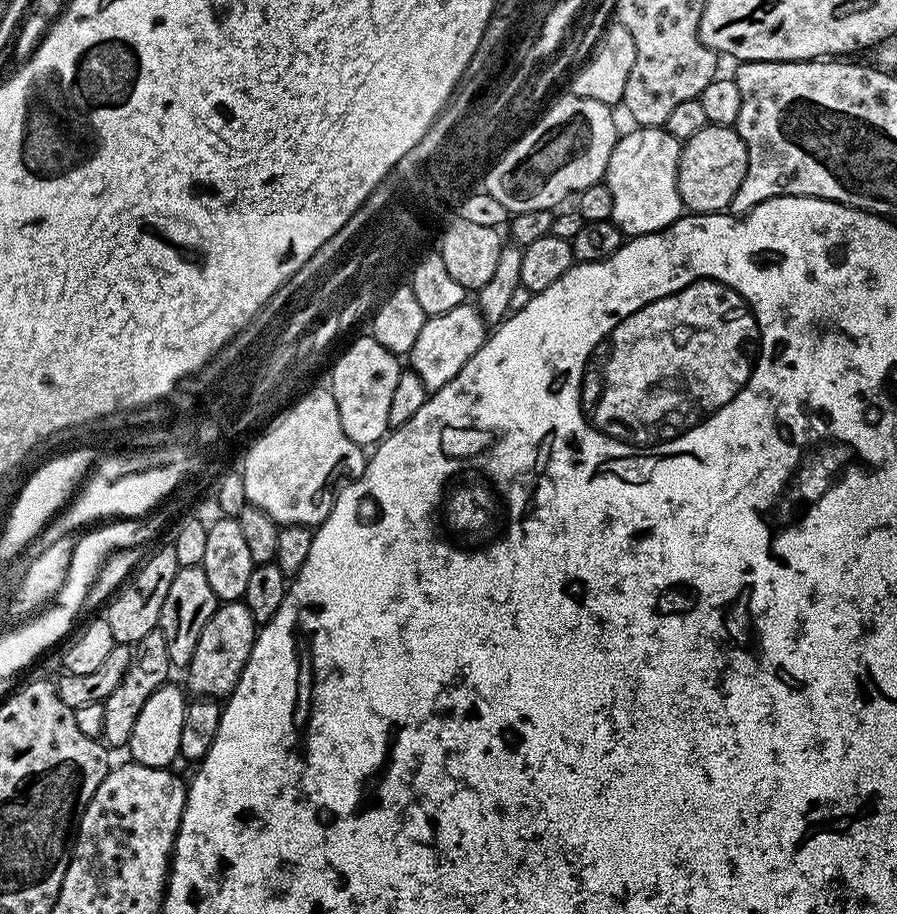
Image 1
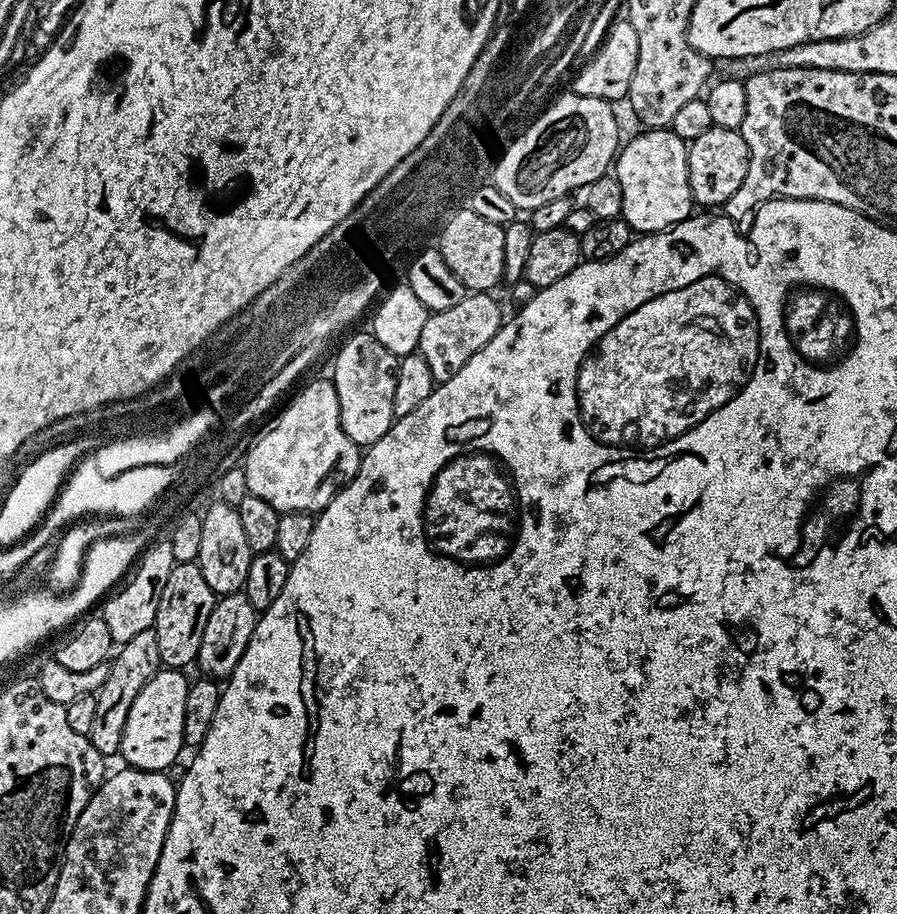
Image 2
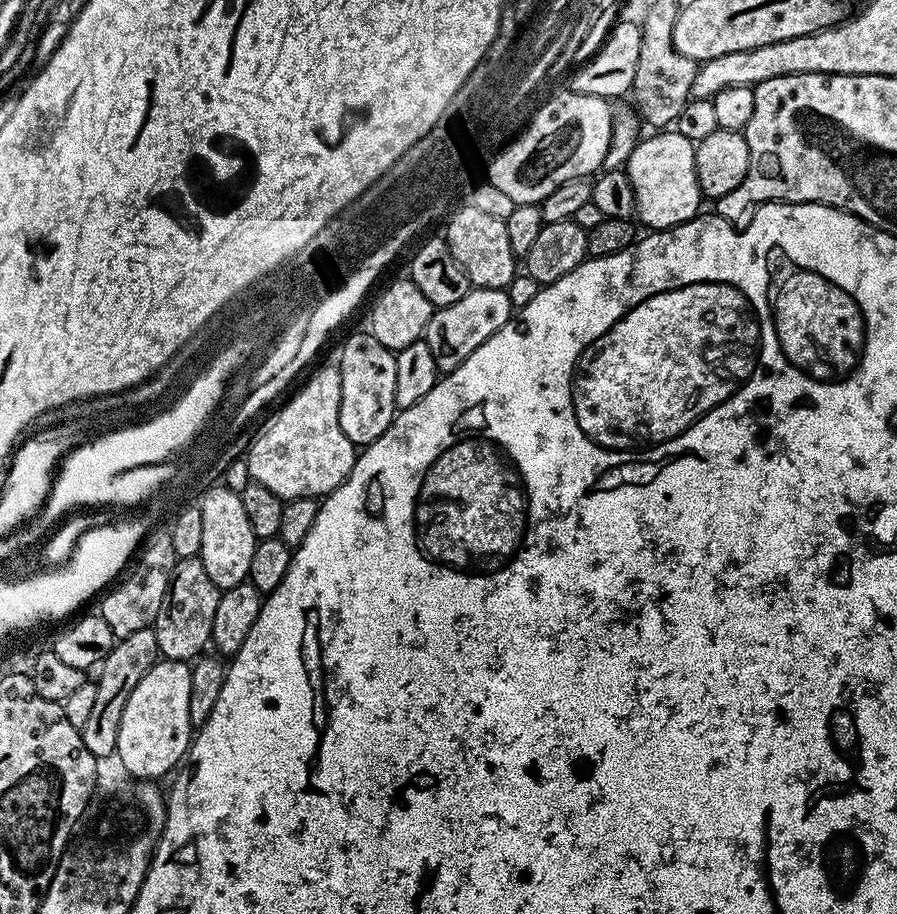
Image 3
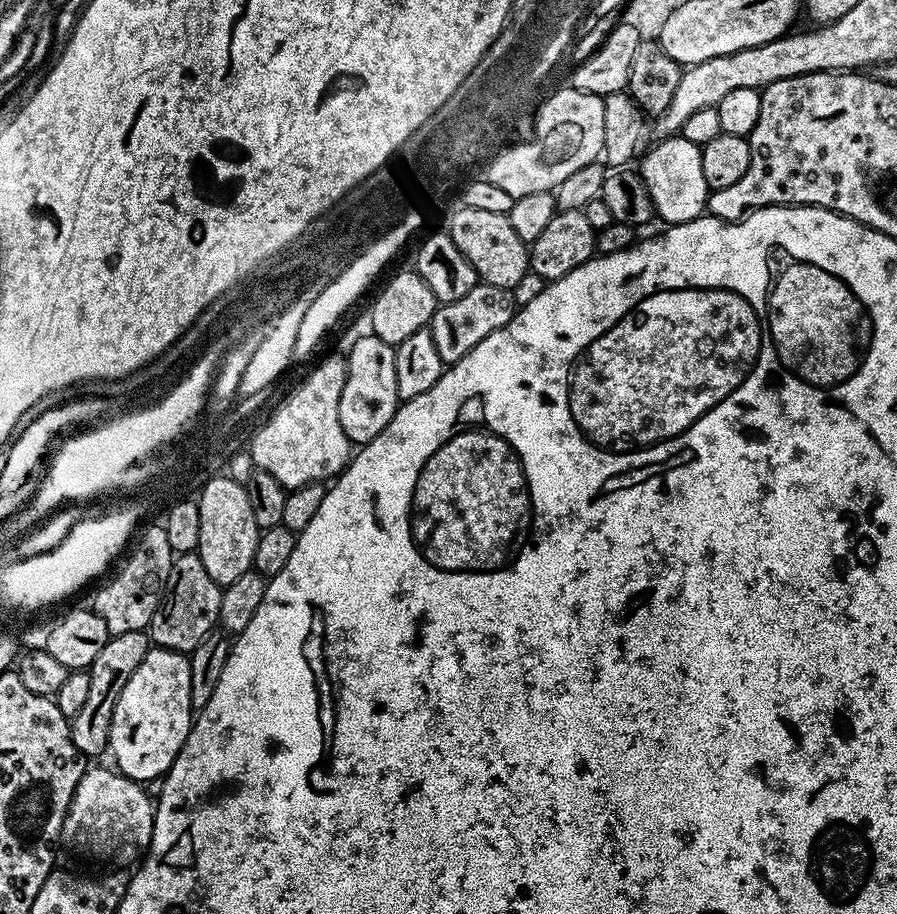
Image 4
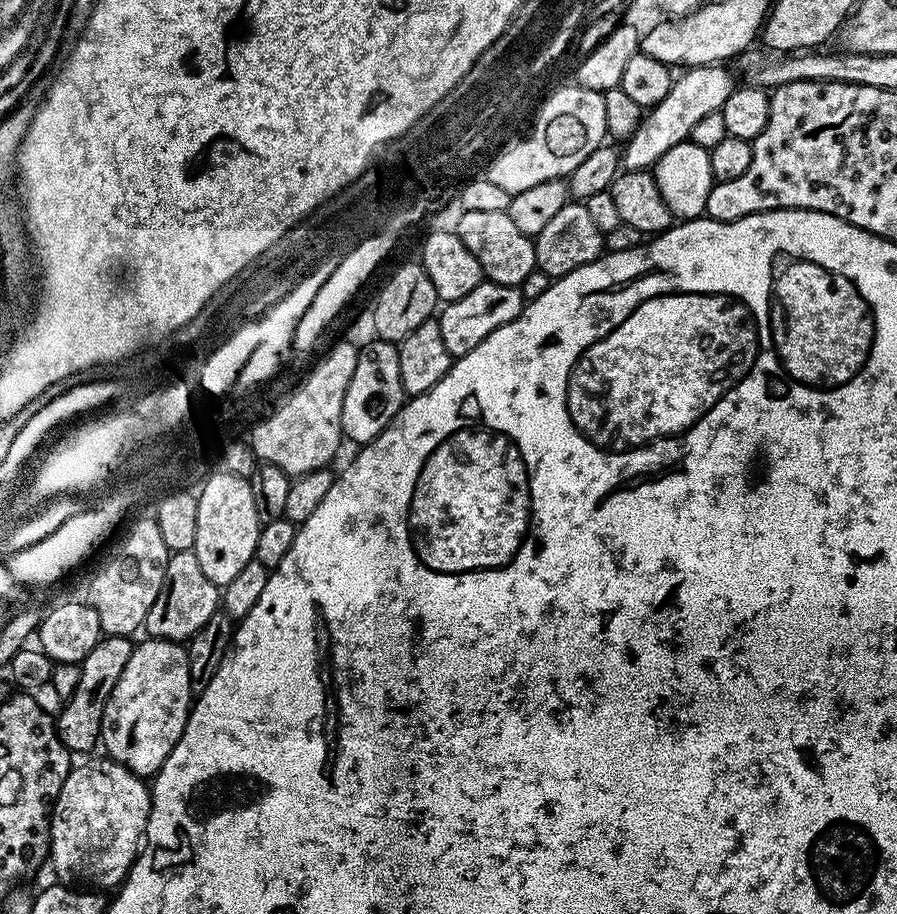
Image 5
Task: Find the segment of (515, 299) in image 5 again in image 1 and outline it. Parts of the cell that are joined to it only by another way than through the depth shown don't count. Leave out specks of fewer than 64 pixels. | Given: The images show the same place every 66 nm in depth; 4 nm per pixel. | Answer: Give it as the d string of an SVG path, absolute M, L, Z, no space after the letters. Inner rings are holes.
M465 302L454 306L454 310L446 310L446 314L438 314L425 319L418 339L414 346L406 354L407 367L422 382L422 386L428 388L429 393L437 392L446 382L450 382L478 354L478 350L484 345L484 341L490 335L484 320L480 317L480 309L475 303Z

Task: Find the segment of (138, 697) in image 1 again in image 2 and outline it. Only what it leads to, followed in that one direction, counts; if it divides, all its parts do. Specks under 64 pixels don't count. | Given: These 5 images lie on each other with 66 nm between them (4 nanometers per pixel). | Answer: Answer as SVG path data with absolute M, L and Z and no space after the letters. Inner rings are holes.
M155 627L142 630L142 634L130 638L130 642L119 645L118 651L111 657L108 677L94 693L94 723L90 726L88 741L101 756L111 758L119 753L122 730L126 730L126 716L130 714L130 706L134 706L134 698L142 694L142 686L146 686L146 682L150 682L150 678L154 678L161 668Z

